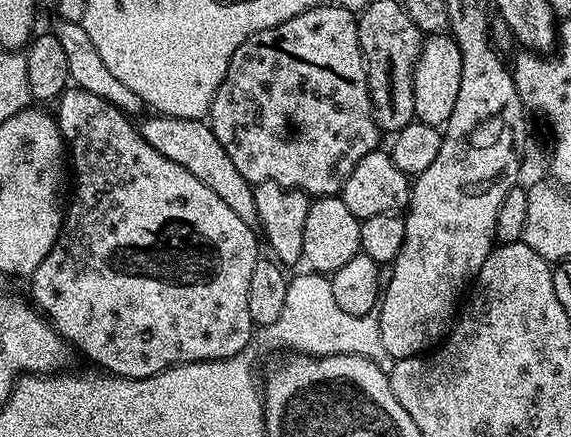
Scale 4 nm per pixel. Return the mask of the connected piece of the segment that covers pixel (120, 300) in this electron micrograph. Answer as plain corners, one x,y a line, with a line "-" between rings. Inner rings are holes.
67,88
62,91
62,97
57,99
57,106
58,131
68,143
69,157
70,154
74,157
74,199
71,202
69,199
65,207
62,228
54,241
54,247
29,279
29,297
33,305
75,351
78,349
84,357
103,366
98,368
119,378
147,378
184,362
219,362
222,358
239,357
250,342
250,333
256,330
252,312
248,312
248,284
252,281
252,268
256,268
260,257
260,238
255,227
244,224
244,220
240,220
240,216
236,216
236,212
232,212
232,208
228,208
228,204
224,204
224,200
220,200
220,196
216,196
208,184
200,184
200,180
196,180
188,168
180,168
180,164
160,156
156,148
144,141
141,129
137,125
133,126
130,123
133,121
121,110
108,104
108,100
100,100
100,96
92,96
92,92
87,90

